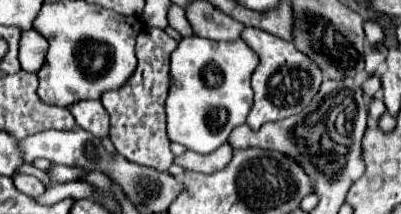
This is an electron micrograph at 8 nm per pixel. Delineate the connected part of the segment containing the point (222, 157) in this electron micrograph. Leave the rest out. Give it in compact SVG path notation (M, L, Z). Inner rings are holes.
M224 143L224 145L220 145L216 151L212 151L208 155L186 151L184 155L176 157L176 163L180 163L182 167L186 167L188 171L214 173L214 171L226 167L230 159L232 159L232 145L230 143Z

